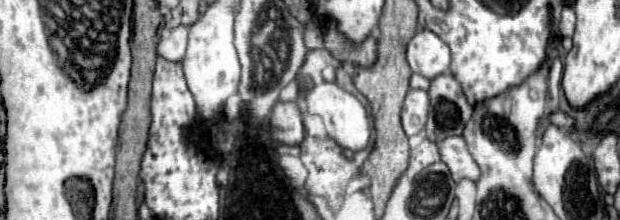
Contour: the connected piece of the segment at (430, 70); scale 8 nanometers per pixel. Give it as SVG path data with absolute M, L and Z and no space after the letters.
M421 29L409 41L407 61L413 73L419 73L427 79L435 79L437 75L449 71L451 55L449 55L449 47L433 31Z

